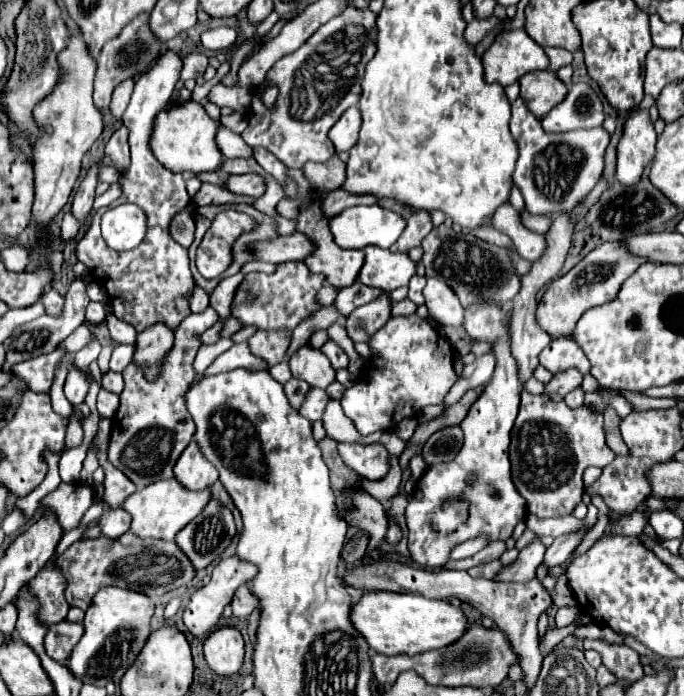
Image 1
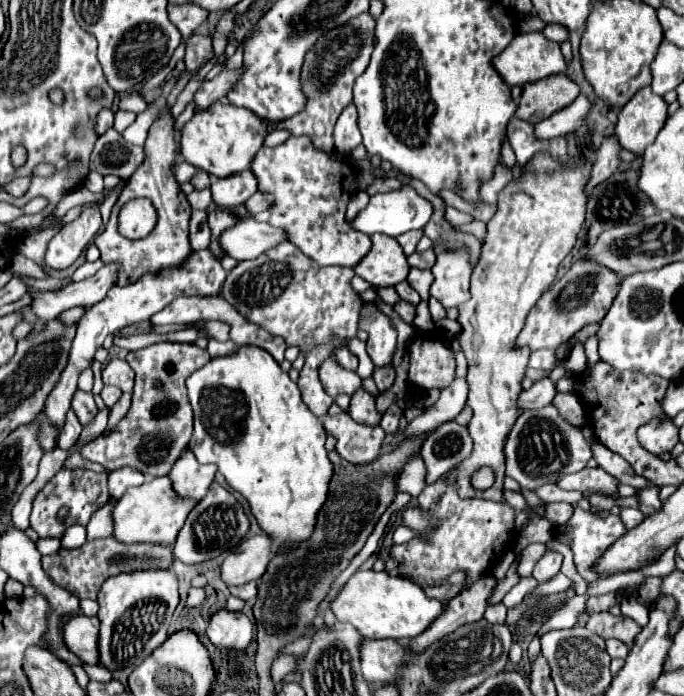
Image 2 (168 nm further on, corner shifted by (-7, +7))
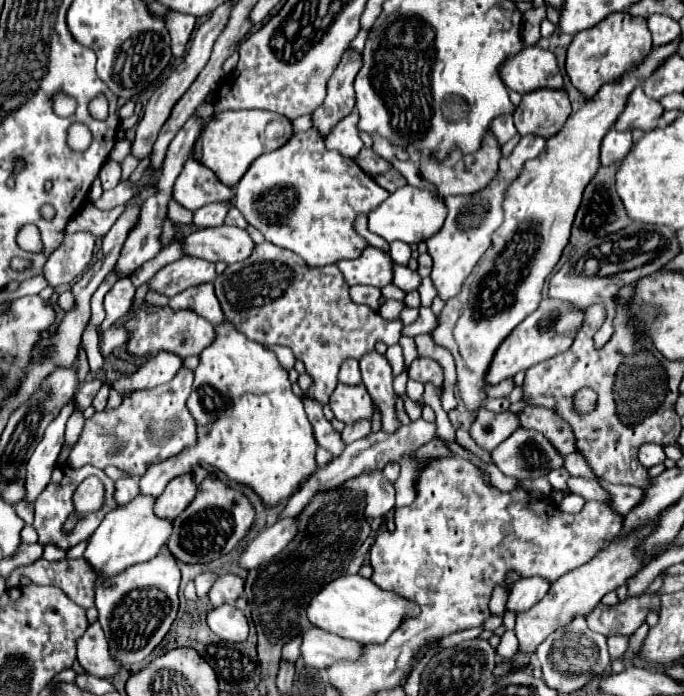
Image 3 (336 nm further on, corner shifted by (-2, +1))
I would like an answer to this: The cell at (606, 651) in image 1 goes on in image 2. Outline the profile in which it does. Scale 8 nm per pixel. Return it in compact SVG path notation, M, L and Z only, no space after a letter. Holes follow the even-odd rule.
M600 611L590 615L586 627L590 631L596 631L600 637L614 637L624 641L628 647L632 647L634 637L642 629L634 619L628 619L626 615L612 615L608 611Z

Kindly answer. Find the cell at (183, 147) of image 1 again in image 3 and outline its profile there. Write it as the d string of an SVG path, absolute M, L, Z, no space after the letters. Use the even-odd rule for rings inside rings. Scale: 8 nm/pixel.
M259 109L223 111L217 113L201 131L193 147L193 157L201 165L207 165L207 169L211 169L219 177L219 181L223 181L223 185L235 187L249 169L251 161L255 161L263 153L281 147L283 143L289 141L289 137L291 137L291 121L287 121L277 113Z

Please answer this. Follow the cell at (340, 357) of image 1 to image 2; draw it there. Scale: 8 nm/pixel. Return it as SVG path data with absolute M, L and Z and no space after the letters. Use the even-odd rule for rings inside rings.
M342 347L340 351L336 351L336 359L348 371L356 371L356 367L358 367L358 357L348 347Z

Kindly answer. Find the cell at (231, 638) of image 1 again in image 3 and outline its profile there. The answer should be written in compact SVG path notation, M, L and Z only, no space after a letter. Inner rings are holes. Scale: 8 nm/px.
M221 605L211 609L207 613L207 625L217 637L229 643L245 641L249 635L249 625L245 615L233 605Z

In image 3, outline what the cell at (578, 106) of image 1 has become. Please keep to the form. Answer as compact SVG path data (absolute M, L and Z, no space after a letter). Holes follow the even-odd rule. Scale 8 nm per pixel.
M535 135L521 137L521 141L515 147L515 151L511 153L511 157L501 159L499 175L495 177L495 181L487 189L483 189L483 191L479 191L475 195L467 195L467 197L447 197L445 199L445 205L447 205L447 211L449 211L447 219L445 219L445 225L435 237L427 239L429 255L433 257L431 281L433 281L433 287L437 289L437 295L443 301L449 301L451 297L459 295L467 275L471 273L475 263L481 259L481 255L489 249L491 233L503 221L501 203L503 203L503 195L505 195L507 185L519 175L523 163L527 159L537 157L543 149L545 149L545 139L543 137L535 137Z

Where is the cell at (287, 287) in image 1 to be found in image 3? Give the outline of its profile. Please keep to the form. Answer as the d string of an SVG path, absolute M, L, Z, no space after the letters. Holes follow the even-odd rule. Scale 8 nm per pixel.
M269 241L257 245L247 261L227 265L213 281L213 287L225 319L241 329L245 337L261 345L285 345L305 363L313 385L303 397L315 397L321 405L327 405L337 385L343 359L359 359L375 347L375 341L395 345L403 329L401 319L389 321L379 311L353 303L349 285L343 281L337 265L307 269L295 253L275 247Z

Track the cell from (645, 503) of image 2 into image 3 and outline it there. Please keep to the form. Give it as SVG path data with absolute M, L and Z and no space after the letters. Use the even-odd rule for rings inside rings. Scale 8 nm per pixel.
M601 483L609 493L611 493L611 497L613 497L613 507L619 511L619 513L623 513L623 515L627 515L631 509L635 509L639 503L641 503L641 499L643 499L643 491L641 489L637 489L637 487L623 487L623 485L611 485L611 483Z

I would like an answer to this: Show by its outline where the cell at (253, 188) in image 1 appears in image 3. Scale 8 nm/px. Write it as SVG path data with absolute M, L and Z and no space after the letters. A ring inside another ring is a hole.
M219 203L205 205L203 209L195 211L193 223L197 227L219 227L219 225L223 225L223 219L231 207L233 207L233 203L231 205L219 205Z

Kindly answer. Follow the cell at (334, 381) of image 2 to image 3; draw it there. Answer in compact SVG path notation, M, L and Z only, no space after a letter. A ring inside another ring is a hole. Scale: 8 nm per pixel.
M337 383L335 391L329 397L329 407L337 419L343 423L353 423L357 419L369 419L373 415L371 397L367 397L367 389L363 385L343 385Z

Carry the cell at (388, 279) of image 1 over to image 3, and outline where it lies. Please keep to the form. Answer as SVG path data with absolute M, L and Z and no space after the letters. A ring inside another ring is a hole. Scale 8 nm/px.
M371 245L359 259L339 261L337 267L349 285L373 285L381 289L393 281L393 259L387 251Z

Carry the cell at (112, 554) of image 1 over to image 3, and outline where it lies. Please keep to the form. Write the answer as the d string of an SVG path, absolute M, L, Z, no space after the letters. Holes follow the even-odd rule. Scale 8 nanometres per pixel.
M85 557L77 559L59 559L59 561L47 561L47 559L37 559L31 565L15 569L5 585L7 589L13 585L19 585L21 577L29 577L35 585L53 585L63 589L71 601L75 601L79 607L89 609L93 605L95 597L95 585L99 581L99 571L93 569L91 563L87 563Z

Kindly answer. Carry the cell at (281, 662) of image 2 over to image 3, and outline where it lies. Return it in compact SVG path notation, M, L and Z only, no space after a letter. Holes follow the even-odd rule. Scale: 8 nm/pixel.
M293 637L293 639L283 647L281 659L295 663L295 661L299 659L299 647L301 647L301 637Z

